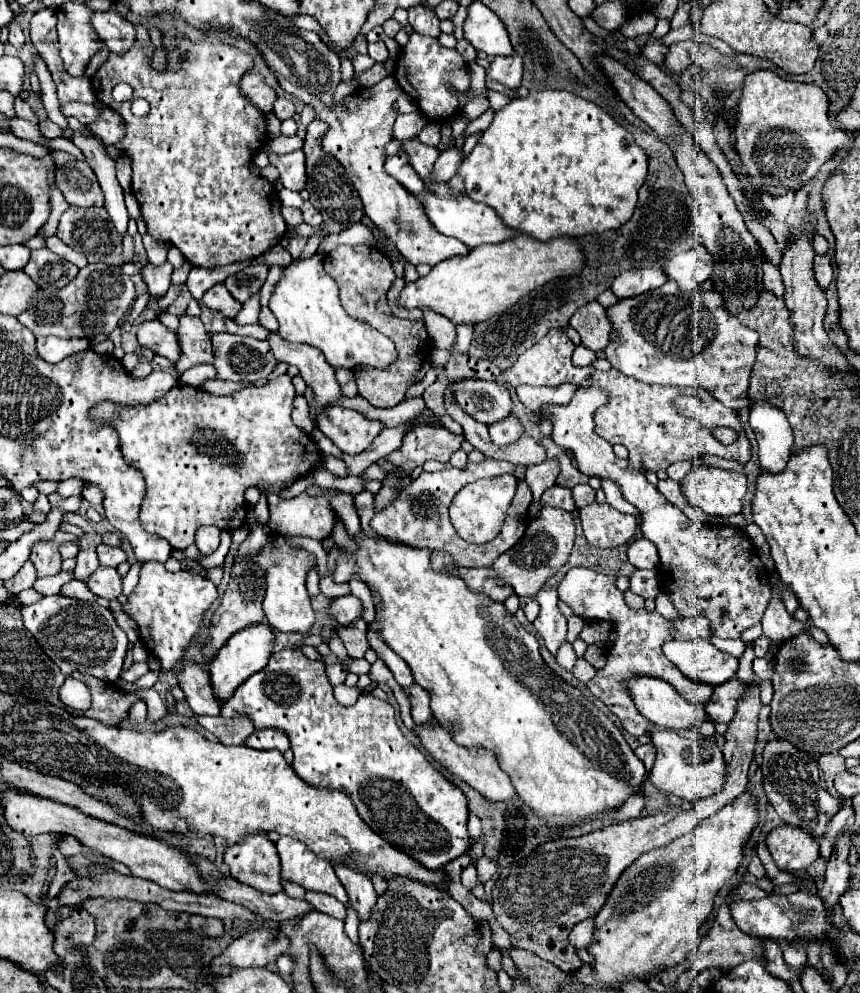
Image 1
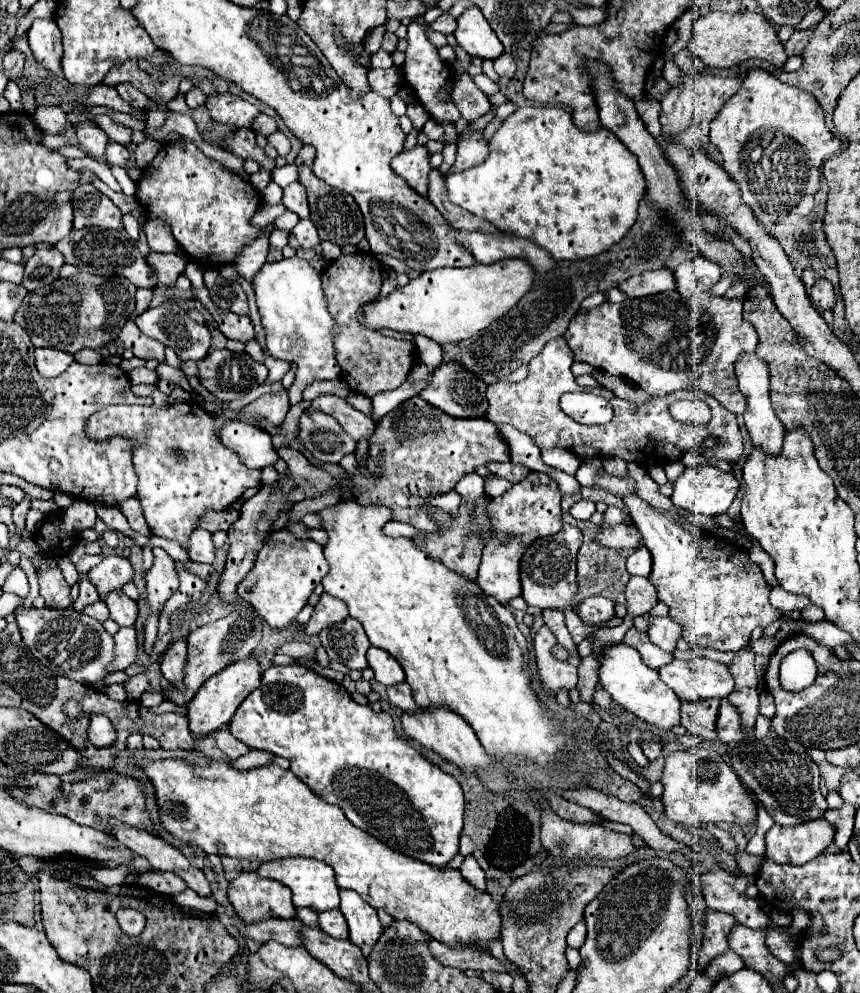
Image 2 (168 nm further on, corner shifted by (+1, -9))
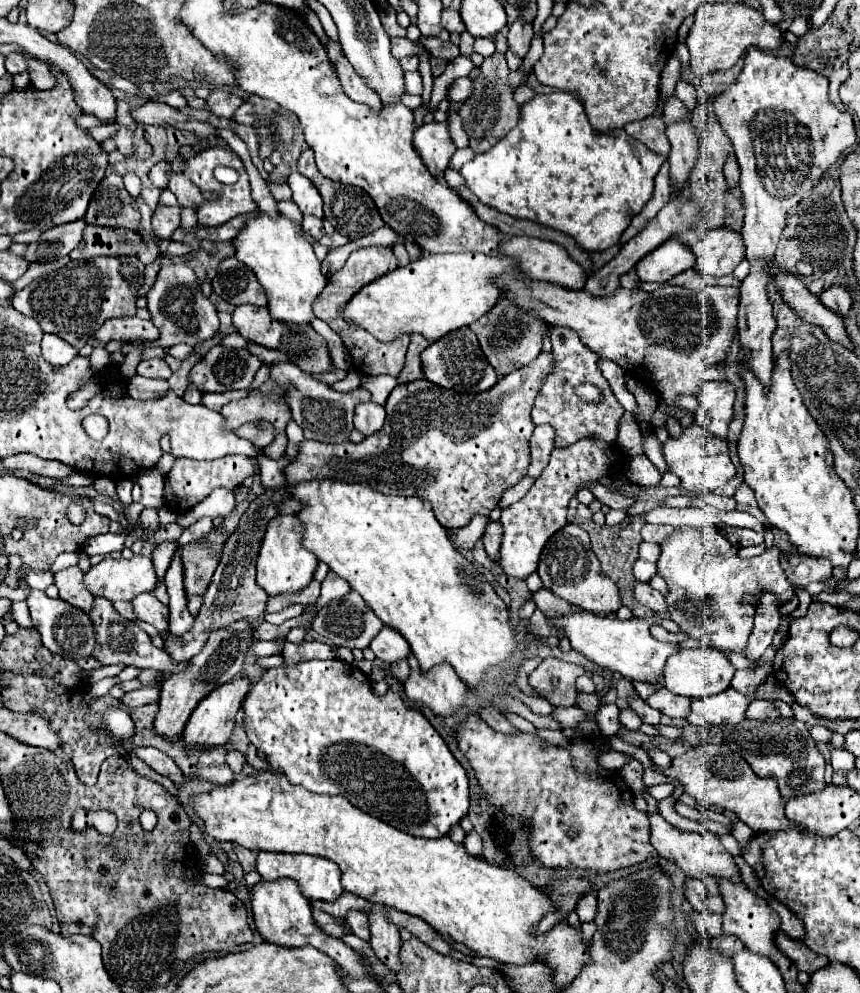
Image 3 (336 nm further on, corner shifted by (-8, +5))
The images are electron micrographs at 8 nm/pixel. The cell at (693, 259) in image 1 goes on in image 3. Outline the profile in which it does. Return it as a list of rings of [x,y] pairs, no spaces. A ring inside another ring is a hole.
[[[727,226],[709,230],[703,240],[693,246],[697,268],[705,276],[733,274],[735,266],[745,258],[745,244],[737,230]]]

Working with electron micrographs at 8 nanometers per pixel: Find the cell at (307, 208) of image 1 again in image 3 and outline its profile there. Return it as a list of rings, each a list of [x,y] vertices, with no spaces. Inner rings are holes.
[[[305,216],[303,218],[303,232],[313,236],[313,240],[321,240],[323,238],[323,222],[319,218],[313,218],[313,216]]]

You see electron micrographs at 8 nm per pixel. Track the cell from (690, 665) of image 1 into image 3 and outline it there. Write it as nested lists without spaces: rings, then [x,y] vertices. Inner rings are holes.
[[[709,646],[693,648],[693,650],[679,650],[677,654],[669,656],[663,672],[665,688],[673,694],[687,696],[687,698],[709,698],[729,688],[731,678],[735,674],[735,666],[729,662],[729,658]]]

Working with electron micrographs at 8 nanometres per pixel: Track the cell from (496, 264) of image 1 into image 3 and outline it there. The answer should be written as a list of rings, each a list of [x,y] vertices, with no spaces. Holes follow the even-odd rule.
[[[461,252],[461,254],[425,254],[423,258],[409,262],[403,268],[393,270],[391,274],[385,274],[365,288],[361,288],[341,310],[341,318],[347,322],[355,322],[367,332],[371,332],[381,342],[391,342],[403,334],[421,334],[429,342],[439,340],[451,330],[463,328],[479,320],[483,314],[487,314],[497,298],[501,296],[501,290],[491,282],[491,278],[511,272],[515,268],[515,262],[507,256],[485,256],[475,252]]]

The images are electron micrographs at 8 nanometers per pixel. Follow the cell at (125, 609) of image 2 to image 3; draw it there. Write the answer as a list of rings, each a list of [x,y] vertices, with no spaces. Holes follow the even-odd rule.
[[[151,592],[149,594],[139,594],[133,600],[133,608],[139,620],[153,624],[159,632],[169,630],[169,610],[163,606]]]

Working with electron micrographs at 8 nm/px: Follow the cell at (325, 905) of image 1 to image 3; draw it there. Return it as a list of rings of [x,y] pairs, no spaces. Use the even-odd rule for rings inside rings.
[[[353,910],[353,914],[349,914],[345,920],[349,922],[349,926],[351,926],[351,930],[353,930],[355,936],[359,936],[363,940],[369,940],[369,936],[371,936],[369,934],[369,920],[367,920],[365,914]]]

